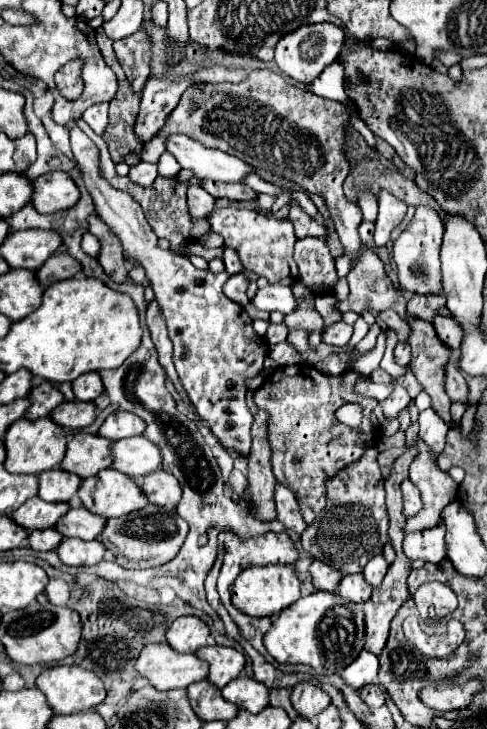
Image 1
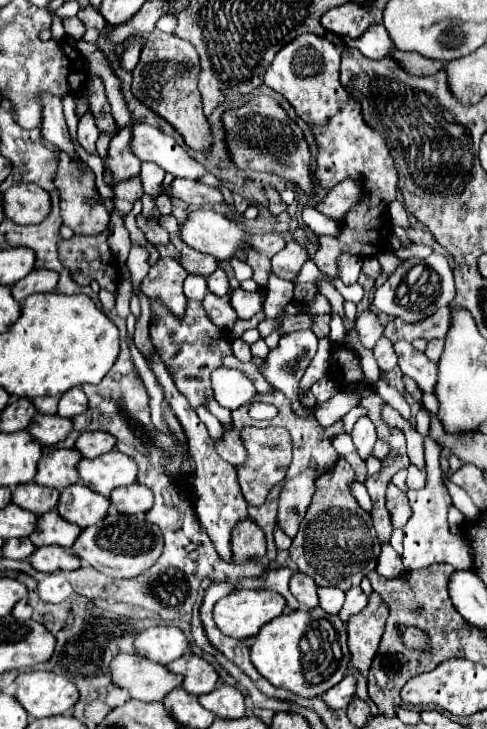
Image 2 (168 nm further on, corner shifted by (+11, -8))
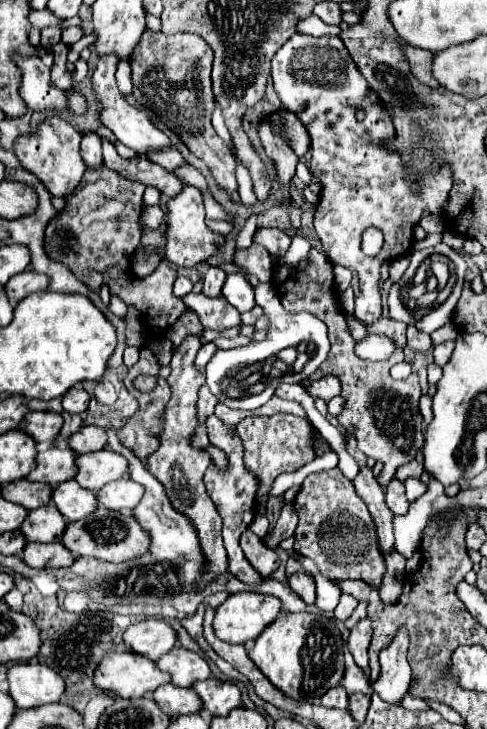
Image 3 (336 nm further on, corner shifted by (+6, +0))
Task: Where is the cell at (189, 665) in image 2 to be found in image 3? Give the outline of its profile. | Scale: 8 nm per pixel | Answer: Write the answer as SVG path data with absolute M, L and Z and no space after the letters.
M175 646L171 652L161 656L157 666L171 674L171 684L175 686L193 686L195 682L207 680L211 676L207 660L183 646Z

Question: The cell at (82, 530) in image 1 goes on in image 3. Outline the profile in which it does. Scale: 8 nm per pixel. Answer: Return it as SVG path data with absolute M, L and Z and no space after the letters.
M53 504L31 510L21 526L21 532L29 542L57 542L65 534L67 520L53 508Z

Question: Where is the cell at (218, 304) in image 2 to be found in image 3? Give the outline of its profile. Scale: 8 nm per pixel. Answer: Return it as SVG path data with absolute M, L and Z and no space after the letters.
M189 292L187 296L183 296L183 300L199 314L201 324L209 330L225 330L241 324L241 314L223 296L209 298L203 292Z

